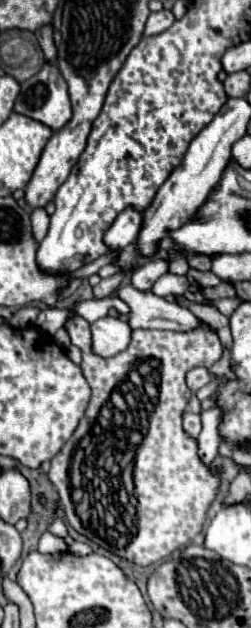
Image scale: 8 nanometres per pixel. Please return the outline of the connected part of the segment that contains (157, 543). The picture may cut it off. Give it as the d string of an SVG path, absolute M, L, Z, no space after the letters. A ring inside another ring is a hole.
M73 316L65 322L65 330L69 332L71 336L71 342L83 352L85 356L85 380L87 384L91 386L91 400L89 400L89 406L87 406L87 412L83 416L83 420L79 422L79 428L73 432L73 436L67 440L67 444L63 446L63 450L51 460L51 470L47 472L49 474L49 480L55 484L57 492L59 492L59 500L61 500L61 506L63 506L63 512L69 520L69 524L83 536L87 536L89 540L93 540L95 544L99 544L101 548L129 560L129 562L135 562L139 566L149 566L149 564L155 564L163 558L167 558L169 554L173 554L177 548L181 546L187 546L201 530L203 530L203 524L207 520L207 510L209 506L213 504L213 500L217 498L217 492L219 492L219 486L221 486L221 468L211 468L207 466L197 450L199 450L199 444L195 438L191 438L189 434L183 434L183 426L181 426L181 398L191 398L191 390L187 388L185 384L185 374L187 370L191 368L197 368L197 366L205 366L205 368L211 368L223 354L223 346L217 338L217 334L213 330L203 330L203 326L199 326L199 330L187 330L187 334L183 332L173 332L173 330L133 330L131 334L131 344L127 350L123 350L121 354L113 356L113 358L101 358L101 356L95 356L91 352L91 332L89 332L89 322L81 316Z

